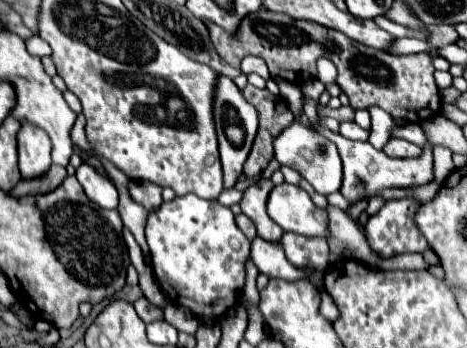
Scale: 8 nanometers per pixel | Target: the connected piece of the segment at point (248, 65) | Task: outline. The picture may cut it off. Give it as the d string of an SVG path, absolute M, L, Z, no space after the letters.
M245 57L243 61L241 61L241 71L245 73L245 75L249 75L249 73L259 73L263 79L269 79L269 69L267 69L267 65L265 65L265 61L261 59L261 57Z

